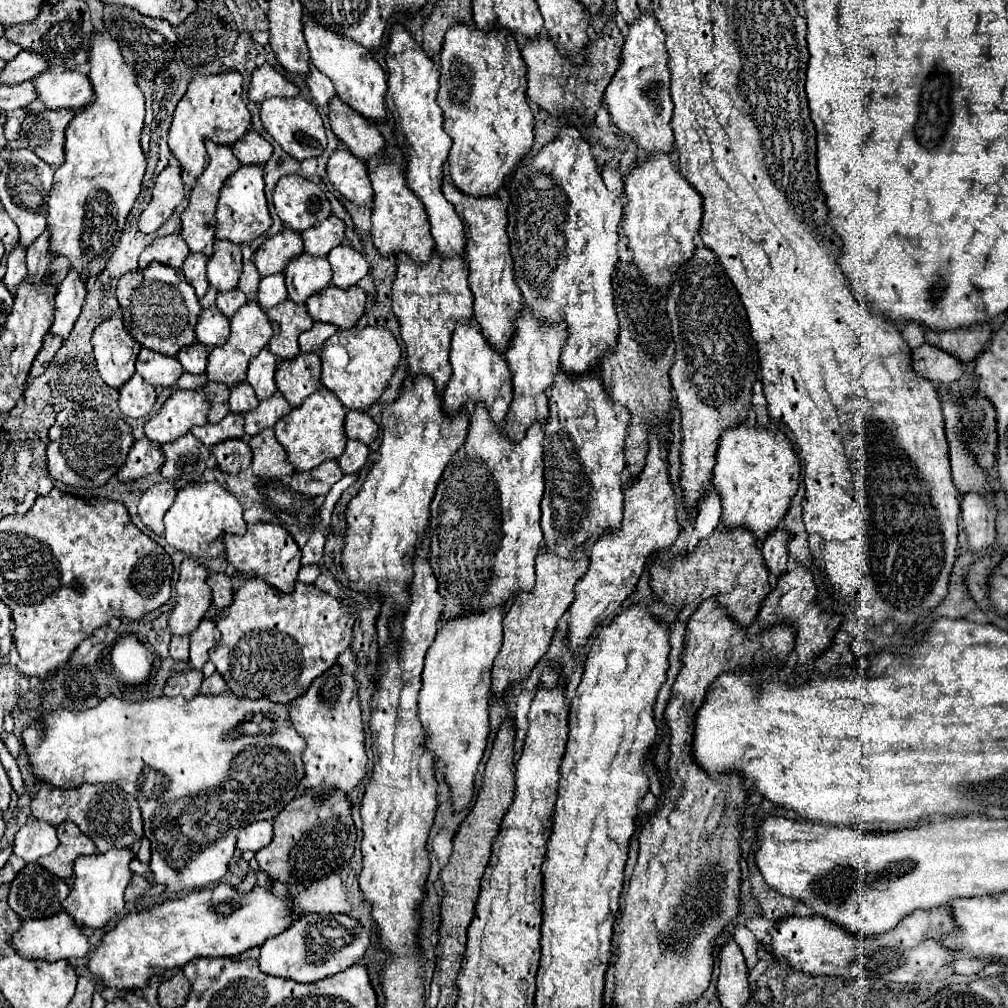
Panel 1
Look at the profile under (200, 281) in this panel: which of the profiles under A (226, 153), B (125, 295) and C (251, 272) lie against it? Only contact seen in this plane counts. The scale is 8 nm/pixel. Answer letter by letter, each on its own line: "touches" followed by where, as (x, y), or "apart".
A: touches (200, 252)
B: touches (195, 294)
C: apart

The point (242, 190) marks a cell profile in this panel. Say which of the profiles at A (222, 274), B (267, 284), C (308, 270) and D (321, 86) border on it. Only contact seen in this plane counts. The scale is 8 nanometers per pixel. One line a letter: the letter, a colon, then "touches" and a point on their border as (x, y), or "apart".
A: touches (229, 240)
B: apart
C: apart
D: apart

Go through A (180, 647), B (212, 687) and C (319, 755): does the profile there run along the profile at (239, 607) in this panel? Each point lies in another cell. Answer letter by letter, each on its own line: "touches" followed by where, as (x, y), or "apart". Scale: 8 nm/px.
A: apart
B: touches (223, 679)
C: touches (311, 683)

